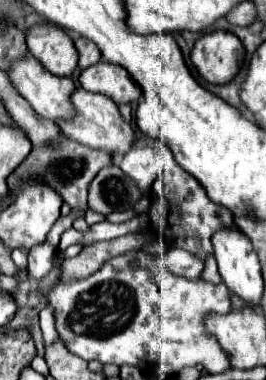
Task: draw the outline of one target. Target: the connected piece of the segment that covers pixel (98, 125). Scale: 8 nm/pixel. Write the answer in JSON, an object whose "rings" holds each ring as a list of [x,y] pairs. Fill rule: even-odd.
{"rings":[[[84,89],[72,91],[72,105],[76,107],[76,119],[68,119],[68,123],[58,123],[62,133],[78,143],[84,143],[92,149],[102,149],[120,159],[132,145],[134,145],[134,131],[132,127],[122,119],[116,103],[108,99],[102,93],[90,93]]]}

